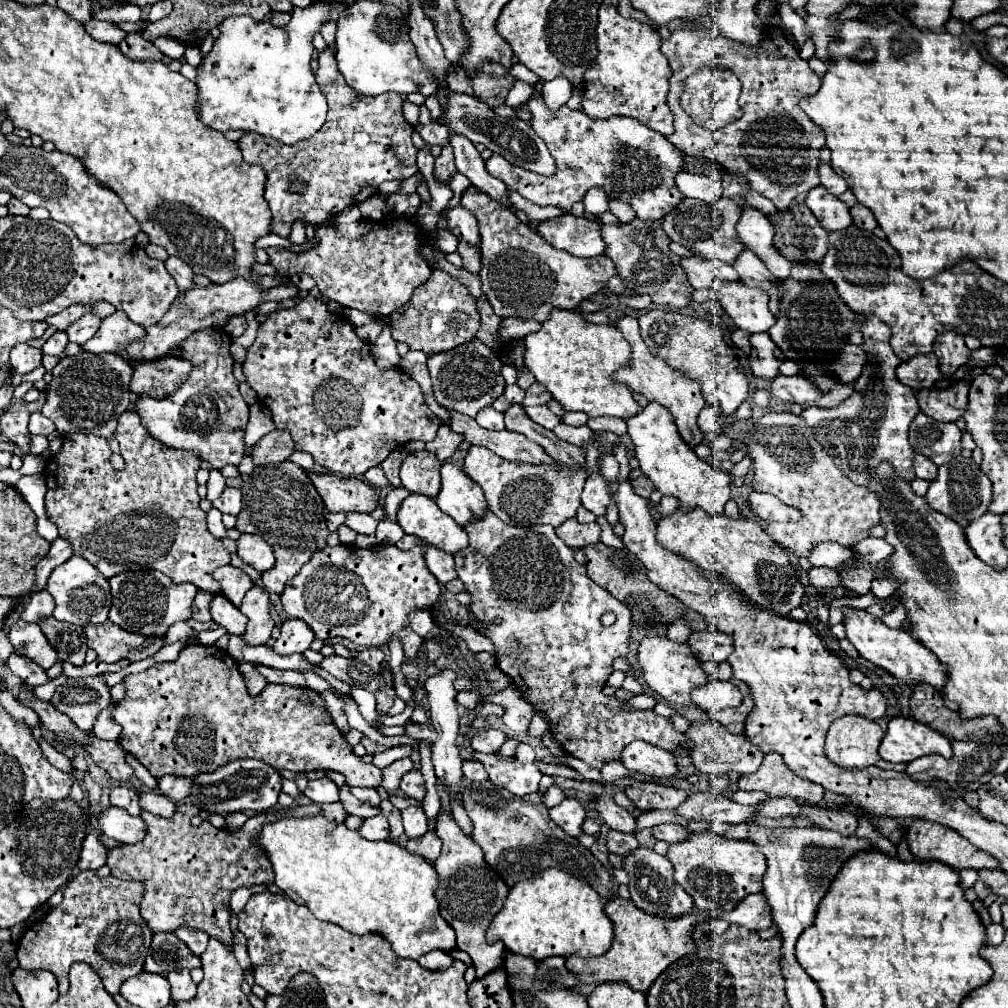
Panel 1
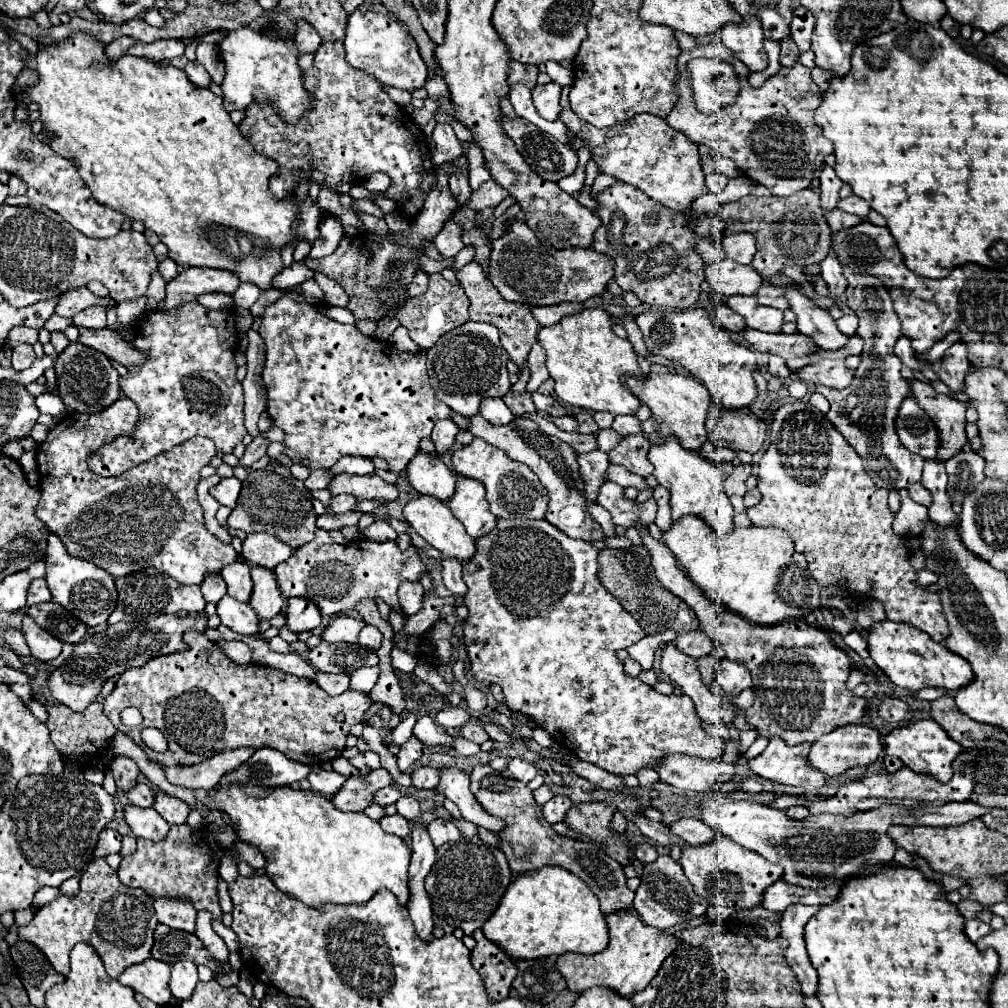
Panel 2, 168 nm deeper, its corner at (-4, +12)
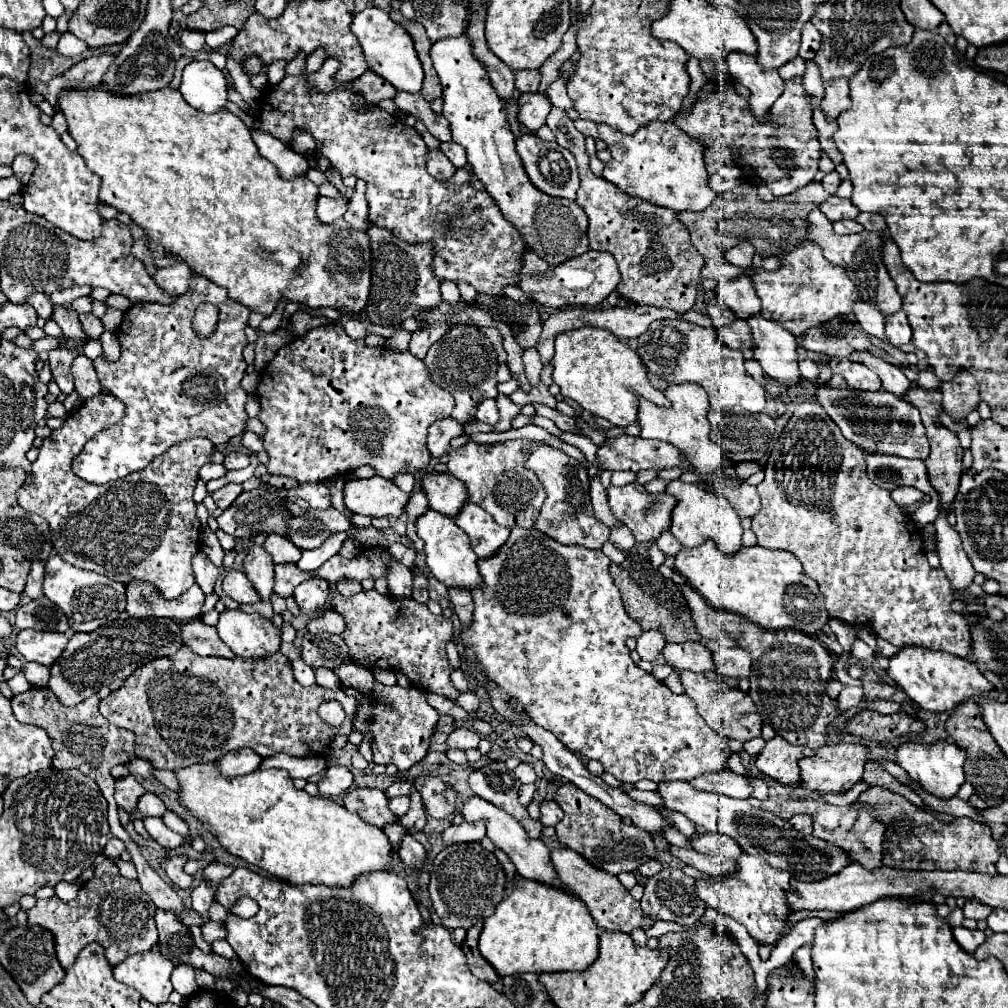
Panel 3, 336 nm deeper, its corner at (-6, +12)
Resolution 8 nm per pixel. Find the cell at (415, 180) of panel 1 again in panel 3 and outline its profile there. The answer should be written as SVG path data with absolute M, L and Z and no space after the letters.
M441 142L441 152L451 160L451 164L455 168L465 168L467 166L467 158L465 158L465 148L461 148L455 142Z

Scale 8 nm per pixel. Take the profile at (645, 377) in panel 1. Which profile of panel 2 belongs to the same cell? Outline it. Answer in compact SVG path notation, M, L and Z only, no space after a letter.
M647 374L643 380L629 378L627 386L631 392L641 398L649 408L653 418L661 424L661 432L665 436L675 436L683 448L687 450L699 450L703 442L707 440L705 434L705 418L707 418L707 408L709 408L709 392L707 386L689 380L685 376L673 376L673 374Z

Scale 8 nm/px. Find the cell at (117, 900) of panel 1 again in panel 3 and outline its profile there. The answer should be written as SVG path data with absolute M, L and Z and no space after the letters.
M103 860L95 868L95 878L81 886L75 900L63 902L57 896L37 900L27 914L29 924L39 924L53 932L57 958L63 968L71 968L77 954L89 942L99 942L105 948L111 966L121 964L131 954L151 950L157 942L157 926L153 920L155 904L141 892L139 882L123 878L111 860Z

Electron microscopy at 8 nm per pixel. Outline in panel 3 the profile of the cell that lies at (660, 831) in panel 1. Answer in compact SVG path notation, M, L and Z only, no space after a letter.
M699 834L697 838L691 838L691 844L697 852L701 854L711 854L711 856L727 856L737 860L737 856L743 852L733 838L725 834Z

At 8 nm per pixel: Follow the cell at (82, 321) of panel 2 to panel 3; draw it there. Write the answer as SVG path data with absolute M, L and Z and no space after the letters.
M79 314L79 320L81 320L81 328L89 340L97 340L105 330L101 320L93 314Z

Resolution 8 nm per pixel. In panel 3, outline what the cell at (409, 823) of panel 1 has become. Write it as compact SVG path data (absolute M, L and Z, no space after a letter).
M395 796L395 798L389 798L389 808L391 808L391 812L397 814L397 816L407 814L407 810L409 810L409 796Z

